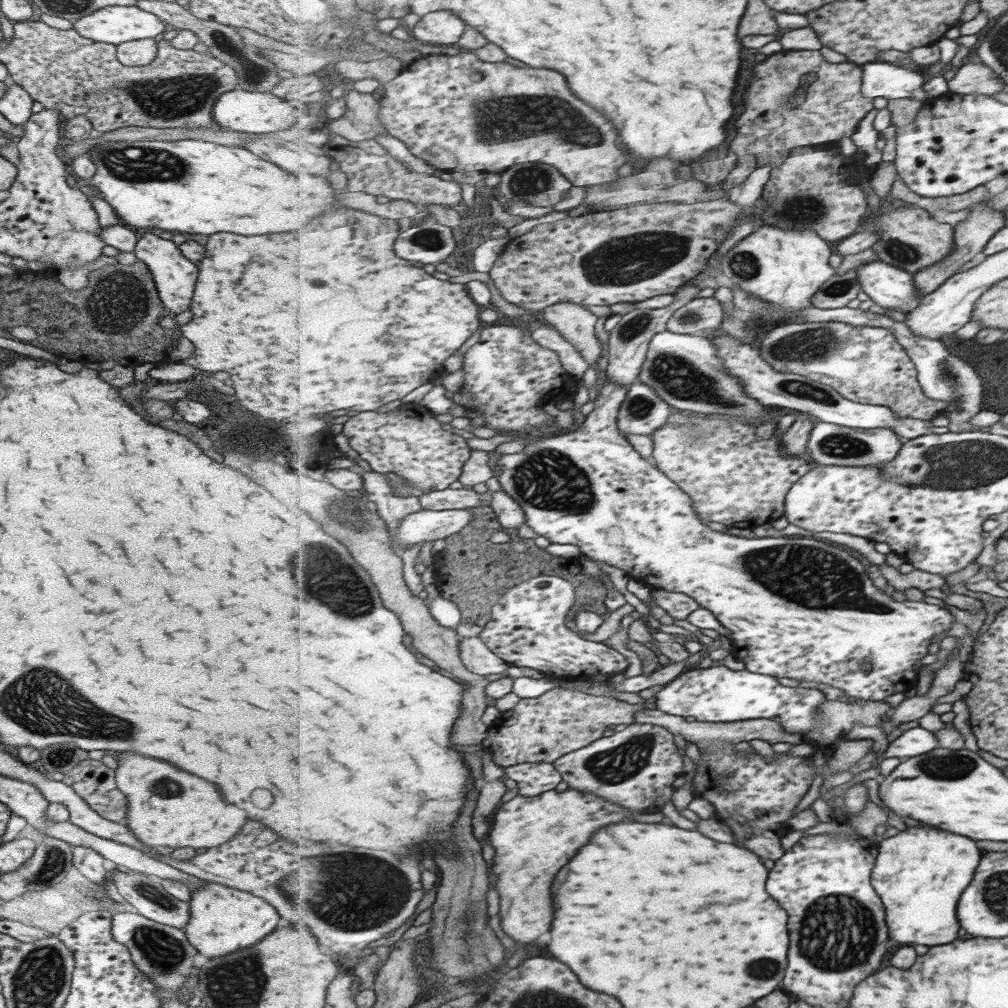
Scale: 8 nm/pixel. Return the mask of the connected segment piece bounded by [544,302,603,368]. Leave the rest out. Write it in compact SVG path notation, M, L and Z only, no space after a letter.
M560 302L544 310L544 319L595 368L603 354L603 345L595 336L599 316L582 304Z

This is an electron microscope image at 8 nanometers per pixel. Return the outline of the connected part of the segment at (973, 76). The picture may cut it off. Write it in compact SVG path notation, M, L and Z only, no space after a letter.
M983 63L961 65L955 76L948 81L949 93L992 95L1001 91L1003 83L988 66Z

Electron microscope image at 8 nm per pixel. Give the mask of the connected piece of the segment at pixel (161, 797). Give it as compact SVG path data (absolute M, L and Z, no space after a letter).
M115 751L112 755L117 760L114 781L117 790L127 800L123 824L151 850L161 850L163 846L173 850L179 847L209 850L229 841L243 826L245 812L227 804L211 782L195 778L193 774L187 774L167 762L159 762L157 758L145 758L127 751Z

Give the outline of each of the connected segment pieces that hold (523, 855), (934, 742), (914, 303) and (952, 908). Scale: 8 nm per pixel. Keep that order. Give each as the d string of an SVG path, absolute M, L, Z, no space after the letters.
M572 787L561 793L551 790L539 796L518 794L502 804L495 812L488 838L496 848L491 872L497 876L501 924L507 936L521 944L533 944L541 934L549 932L555 914L551 886L557 872L589 842L595 830L613 822L627 822L631 820L629 816L633 814L627 808L605 802L593 794L583 794Z
M918 726L907 729L894 741L891 741L886 752L882 754L882 759L898 757L906 760L930 753L939 746L939 739L933 731L925 730L925 728Z
M877 259L859 265L862 291L877 305L907 315L920 307L924 297L914 283L914 275L897 265Z
M931 826L906 828L893 837L879 840L879 860L875 864L875 890L887 906L891 938L899 944L939 946L959 938L959 894L969 884L979 852L975 842Z

